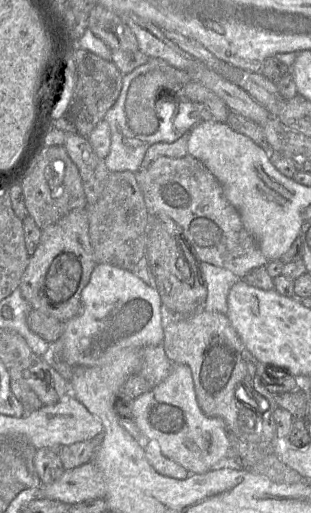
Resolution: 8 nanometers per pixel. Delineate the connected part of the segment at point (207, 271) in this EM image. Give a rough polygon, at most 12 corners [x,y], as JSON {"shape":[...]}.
{"shape":[[204,261],[203,309],[226,314],[229,290],[240,278]]}

